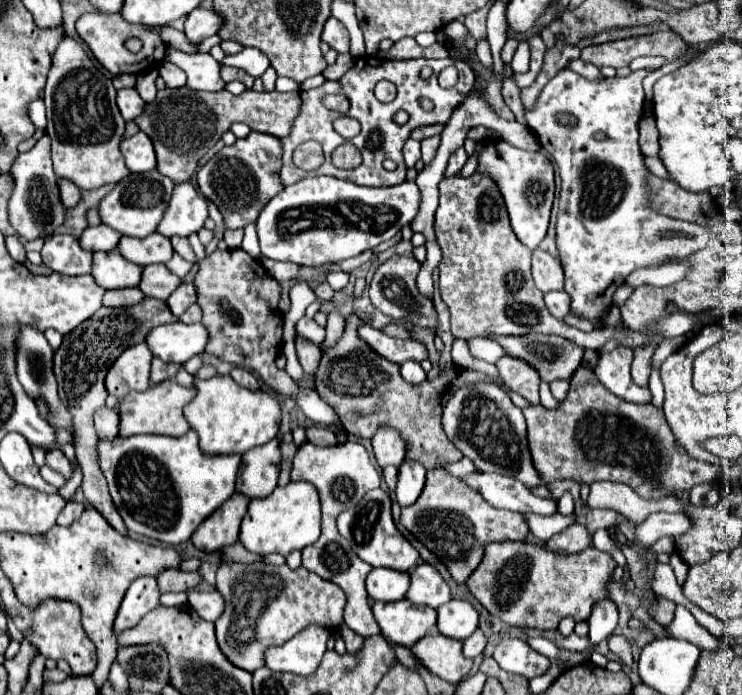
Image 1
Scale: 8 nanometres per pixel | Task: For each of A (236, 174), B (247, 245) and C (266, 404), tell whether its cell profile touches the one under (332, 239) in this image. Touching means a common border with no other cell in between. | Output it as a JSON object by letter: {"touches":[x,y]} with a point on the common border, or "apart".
{"A":{"touches":[267,203]},"B":{"touches":[257,239]},"C":"apart"}

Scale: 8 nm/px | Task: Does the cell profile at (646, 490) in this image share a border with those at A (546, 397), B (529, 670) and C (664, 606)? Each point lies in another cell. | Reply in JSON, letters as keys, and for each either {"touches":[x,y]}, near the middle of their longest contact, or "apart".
{"A":{"touches":[549,408]},"B":"apart","C":"apart"}

